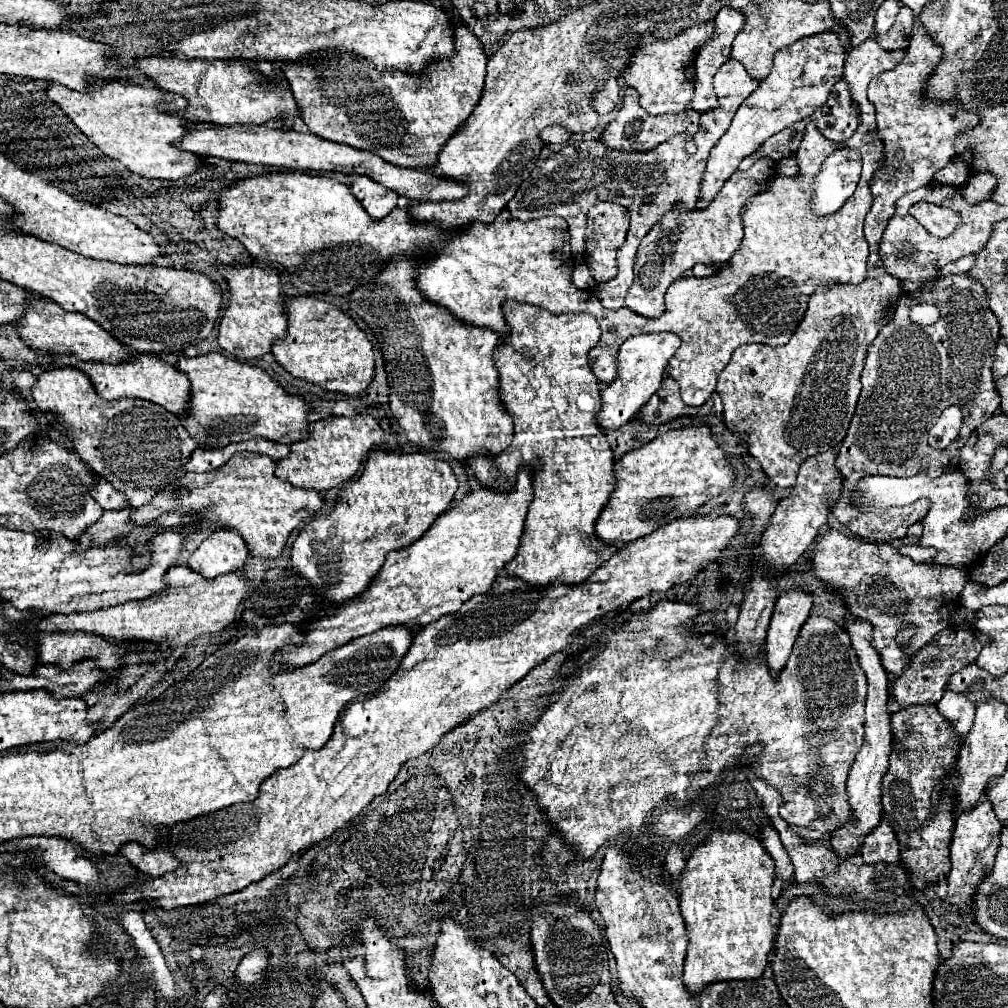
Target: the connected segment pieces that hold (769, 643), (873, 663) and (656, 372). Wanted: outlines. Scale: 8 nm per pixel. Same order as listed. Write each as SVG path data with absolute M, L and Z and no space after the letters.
M801 588L787 590L777 598L765 638L767 664L773 674L779 672L787 662L791 646L799 634L799 628L807 620L811 606L813 596Z
M849 610L843 616L843 628L845 632L849 632L851 636L851 644L857 652L859 658L859 666L867 676L867 700L865 700L865 742L859 750L859 754L855 756L855 764L849 772L847 778L847 796L849 796L849 806L855 814L855 822L853 824L845 824L843 828L839 828L833 838L833 850L837 852L837 856L841 858L849 858L853 854L859 852L861 846L861 838L867 836L879 822L881 822L881 778L887 772L887 764L889 764L889 754L891 754L891 728L889 728L889 712L887 712L887 702L889 702L889 676L881 664L881 656L879 652L871 646L871 632L873 626L867 620L859 620L857 616L853 616Z
M655 332L655 334L639 334L627 338L617 352L617 376L615 380L601 392L603 406L599 412L599 424L603 428L619 428L625 422L633 420L643 404L659 390L669 358L679 348L681 340L673 332Z

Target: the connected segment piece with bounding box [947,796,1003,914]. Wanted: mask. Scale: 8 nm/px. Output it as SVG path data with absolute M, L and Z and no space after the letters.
M987 796L979 798L979 804L967 812L959 812L955 818L953 838L951 838L951 872L947 876L947 900L955 904L961 912L971 914L971 894L975 892L975 886L989 874L993 866L993 856L999 846L999 832L1003 824L999 824L999 818L995 816L991 802Z

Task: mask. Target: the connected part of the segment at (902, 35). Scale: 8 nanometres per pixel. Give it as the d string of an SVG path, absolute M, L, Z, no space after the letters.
M903 6L897 14L895 24L881 36L877 36L877 42L883 50L895 50L895 48L907 48L911 40L911 28L913 28L913 12L911 8Z

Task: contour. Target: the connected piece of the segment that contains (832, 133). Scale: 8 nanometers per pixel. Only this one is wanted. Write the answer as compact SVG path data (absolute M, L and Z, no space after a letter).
M841 78L835 84L826 106L822 107L822 112L815 112L809 118L813 122L817 122L817 128L829 140L833 140L837 144L849 140L849 136L857 130L857 126L861 122L861 112L853 104L851 88L845 78Z

